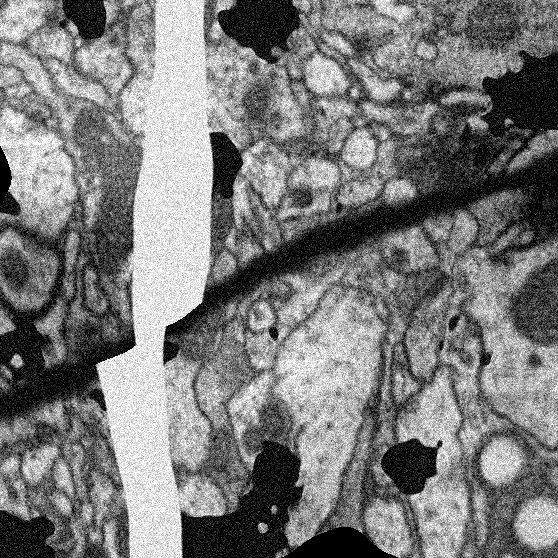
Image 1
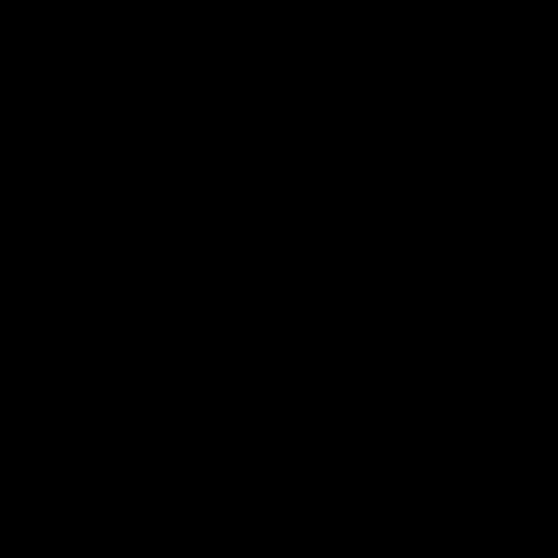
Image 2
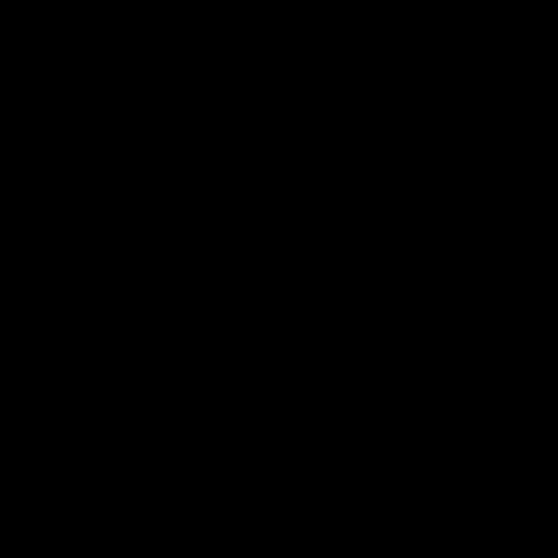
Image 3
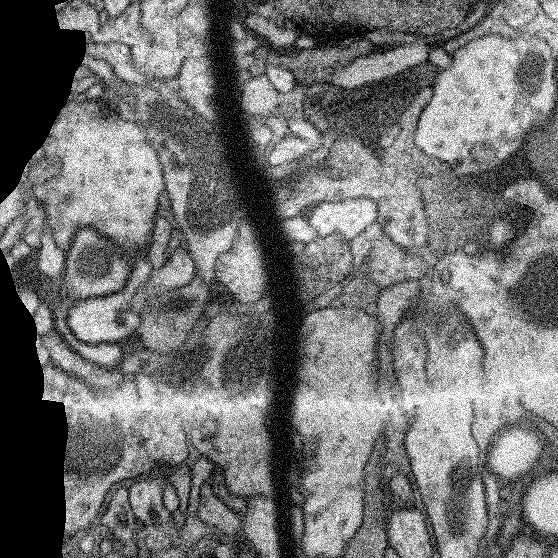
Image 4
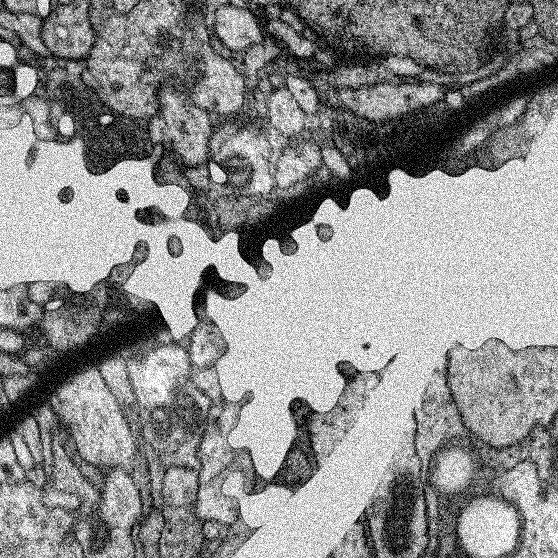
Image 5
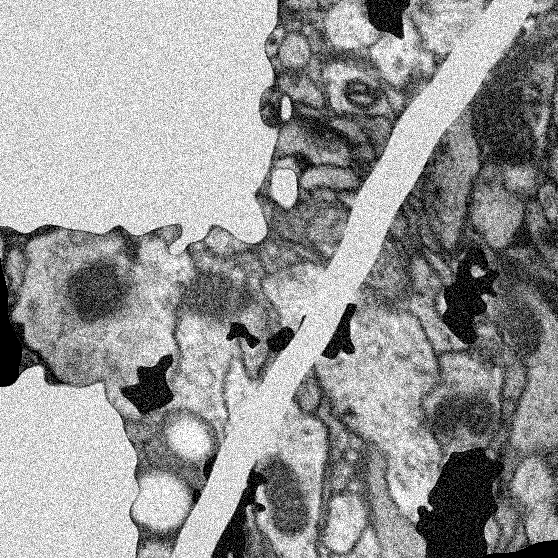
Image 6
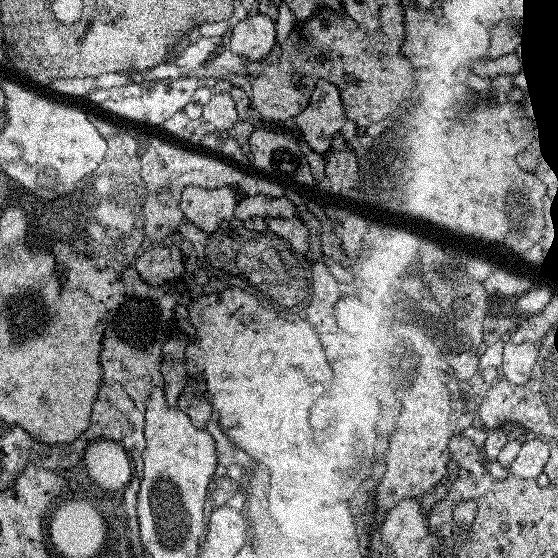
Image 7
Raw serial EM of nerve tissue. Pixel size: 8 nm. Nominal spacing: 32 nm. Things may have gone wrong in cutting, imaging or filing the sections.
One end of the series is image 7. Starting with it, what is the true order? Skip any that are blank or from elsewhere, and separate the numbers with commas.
7, 6, 5, 4, 1

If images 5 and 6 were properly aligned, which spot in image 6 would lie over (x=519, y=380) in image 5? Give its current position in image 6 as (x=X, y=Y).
(x=101, y=360)

